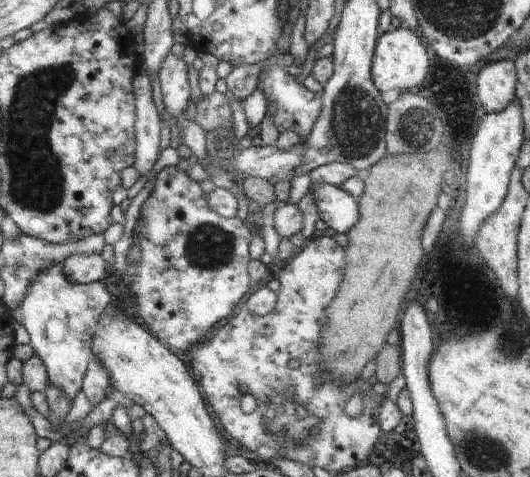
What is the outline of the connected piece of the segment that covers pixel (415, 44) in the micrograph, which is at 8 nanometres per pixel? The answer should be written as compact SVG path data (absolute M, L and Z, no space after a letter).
M396 27L378 37L376 52L373 56L373 85L379 91L403 91L416 88L424 80L426 70L428 70L426 50L408 27Z

